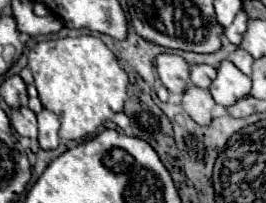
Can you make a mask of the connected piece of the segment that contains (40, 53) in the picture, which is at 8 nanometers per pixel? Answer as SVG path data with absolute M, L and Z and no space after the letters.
M94 35L40 41L28 55L38 97L60 117L60 139L82 139L122 111L127 99L128 75L120 61Z

